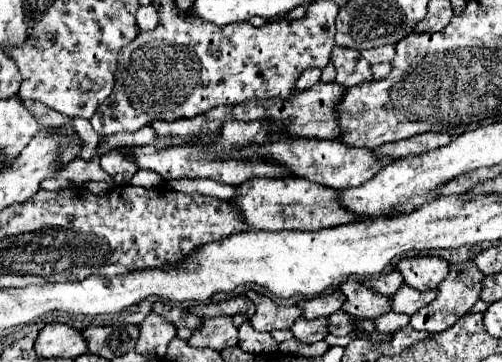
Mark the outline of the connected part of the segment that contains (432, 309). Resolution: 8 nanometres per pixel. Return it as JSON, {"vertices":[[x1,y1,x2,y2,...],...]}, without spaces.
{"vertices":[[465,261,465,263,459,263,459,265,451,265,447,279,443,279,441,285,437,287,437,299,431,301,427,307,419,309,419,313,415,313,411,317,409,325,413,329,419,329,419,331,423,329,423,331,429,331,429,333,449,329,455,321,459,321,465,313,469,313,473,309,473,305,479,301,479,295,483,291,483,277,485,275,475,265,475,261]]}

